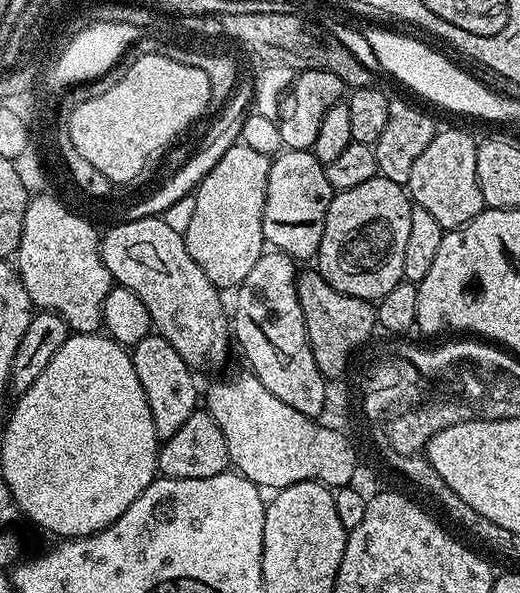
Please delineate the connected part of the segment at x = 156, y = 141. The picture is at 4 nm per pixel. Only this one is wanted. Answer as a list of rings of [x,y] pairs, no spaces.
[[[147,54],[118,84],[77,106],[69,119],[69,134],[77,151],[116,186],[135,181],[154,157],[159,157],[212,104],[210,75],[165,55]]]

